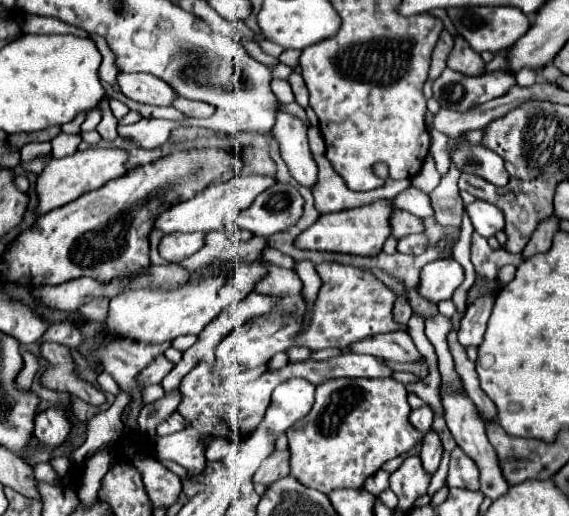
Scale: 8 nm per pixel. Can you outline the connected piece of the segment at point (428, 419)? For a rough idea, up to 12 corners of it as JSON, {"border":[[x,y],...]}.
{"border":[[427,405],[411,411],[409,421],[421,433],[429,433],[433,411]]}

